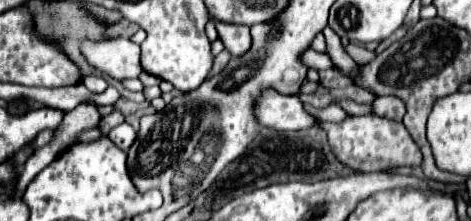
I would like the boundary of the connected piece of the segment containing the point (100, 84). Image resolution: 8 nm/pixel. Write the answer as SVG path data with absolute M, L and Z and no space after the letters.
M86 77L82 83L86 85L86 89L90 93L102 93L108 87L108 83L102 77Z

